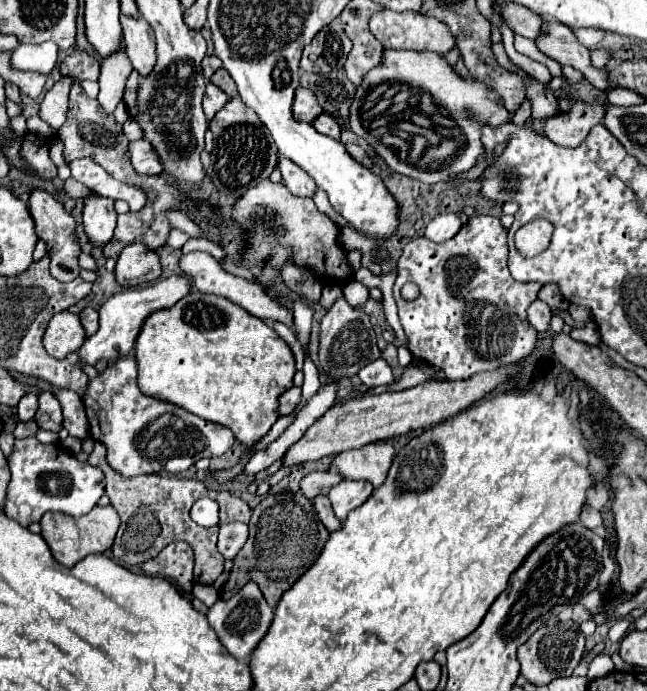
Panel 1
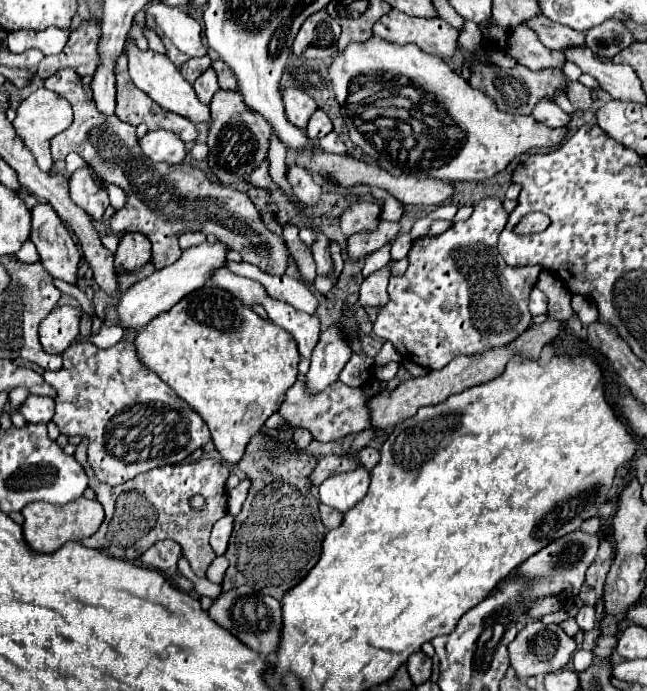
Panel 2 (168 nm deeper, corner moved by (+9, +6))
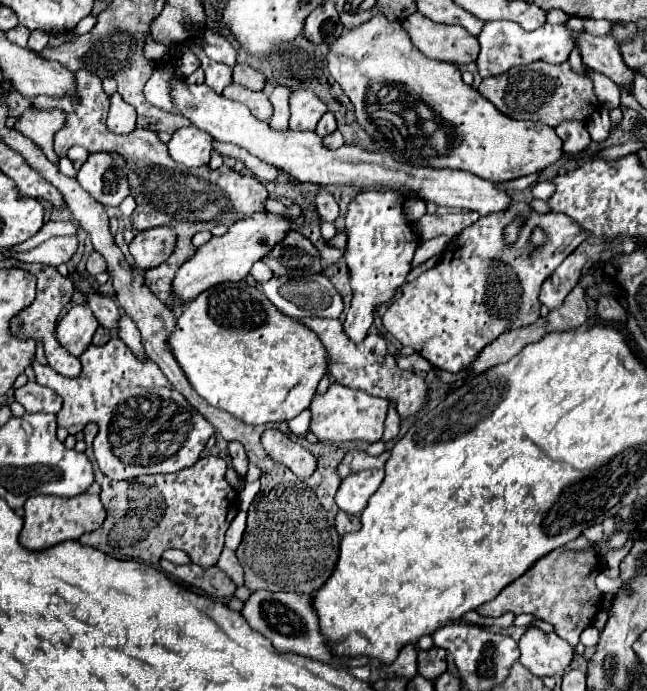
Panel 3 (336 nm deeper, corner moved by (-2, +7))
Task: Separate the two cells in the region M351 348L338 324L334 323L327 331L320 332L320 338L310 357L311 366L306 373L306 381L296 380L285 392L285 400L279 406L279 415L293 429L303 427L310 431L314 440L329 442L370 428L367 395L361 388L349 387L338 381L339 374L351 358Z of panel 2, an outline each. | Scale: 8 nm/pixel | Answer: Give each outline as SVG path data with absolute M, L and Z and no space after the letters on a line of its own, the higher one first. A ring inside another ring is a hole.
M334 323L327 331L320 332L304 382L308 394L315 396L317 392L338 381L339 374L351 358L351 348L338 324Z
M296 380L293 386L285 392L285 400L281 402L278 413L290 423L293 429L303 427L310 431L314 440L329 442L370 428L370 417L366 407L367 399L367 395L361 388L349 387L342 381L335 381L312 396L306 391L304 382Z

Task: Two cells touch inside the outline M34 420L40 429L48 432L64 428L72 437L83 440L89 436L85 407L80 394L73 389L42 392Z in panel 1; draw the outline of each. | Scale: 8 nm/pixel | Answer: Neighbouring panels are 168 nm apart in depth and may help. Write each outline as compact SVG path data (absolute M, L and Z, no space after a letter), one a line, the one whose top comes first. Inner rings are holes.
M58 389L51 393L58 400L63 410L63 428L72 437L88 438L87 418L81 396L73 389Z
M49 392L41 393L34 420L40 429L48 432L60 432L63 429L62 406L54 395Z

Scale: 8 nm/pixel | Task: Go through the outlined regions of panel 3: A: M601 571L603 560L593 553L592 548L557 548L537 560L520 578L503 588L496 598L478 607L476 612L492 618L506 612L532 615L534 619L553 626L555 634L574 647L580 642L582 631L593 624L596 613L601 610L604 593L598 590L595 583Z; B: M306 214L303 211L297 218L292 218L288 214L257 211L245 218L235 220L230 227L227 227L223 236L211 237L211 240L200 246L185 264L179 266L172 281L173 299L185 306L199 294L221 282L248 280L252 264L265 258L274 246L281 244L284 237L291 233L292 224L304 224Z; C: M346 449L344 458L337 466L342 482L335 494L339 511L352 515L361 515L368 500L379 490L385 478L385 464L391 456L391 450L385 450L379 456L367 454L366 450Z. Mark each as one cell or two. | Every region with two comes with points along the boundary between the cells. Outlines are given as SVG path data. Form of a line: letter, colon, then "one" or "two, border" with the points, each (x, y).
A: one
B: one
C: two, border (384, 469), (363, 469), (342, 478)

